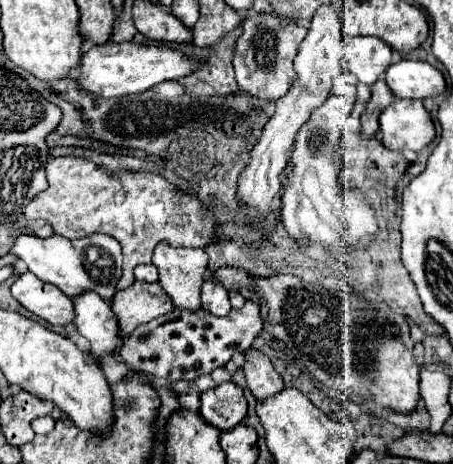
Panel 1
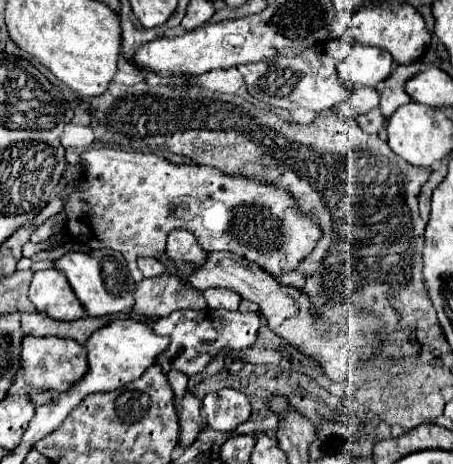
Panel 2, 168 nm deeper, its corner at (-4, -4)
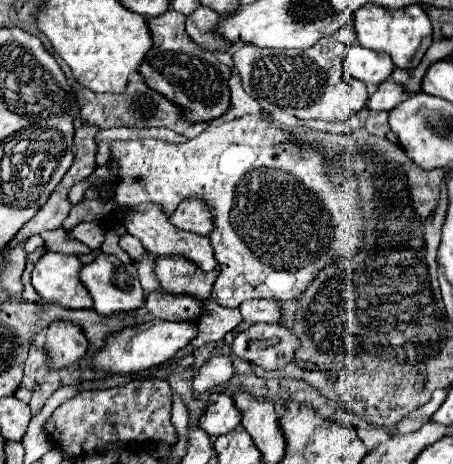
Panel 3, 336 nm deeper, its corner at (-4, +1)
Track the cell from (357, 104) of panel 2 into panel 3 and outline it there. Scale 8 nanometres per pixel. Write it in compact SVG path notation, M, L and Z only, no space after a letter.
M387 80L387 82L379 84L379 86L375 88L375 92L369 96L367 108L369 108L369 110L377 110L377 112L381 112L381 110L389 112L389 110L395 108L405 96L407 96L407 92L405 92L405 88L403 88L401 84L395 84L393 80Z

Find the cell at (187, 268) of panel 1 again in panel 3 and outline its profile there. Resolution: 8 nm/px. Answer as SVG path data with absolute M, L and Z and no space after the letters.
M195 196L185 198L179 204L179 208L171 214L169 220L173 226L181 230L189 230L189 232L203 234L203 236L209 236L213 230L211 208L207 208L207 202L203 198L195 198Z

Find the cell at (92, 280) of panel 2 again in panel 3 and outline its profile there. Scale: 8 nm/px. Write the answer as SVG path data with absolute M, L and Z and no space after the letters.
M101 254L95 262L85 264L81 268L81 282L85 284L85 288L93 296L95 312L99 312L101 316L111 316L111 314L117 314L117 312L131 312L131 310L137 310L145 304L145 292L139 284L135 266L123 264L115 256Z

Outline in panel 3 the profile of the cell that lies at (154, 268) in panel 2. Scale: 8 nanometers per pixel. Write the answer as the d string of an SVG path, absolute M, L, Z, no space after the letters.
M131 234L119 236L119 246L121 246L133 260L139 260L139 256L143 256L143 252L145 252L145 248L139 244L139 240L135 240L135 236L131 236Z

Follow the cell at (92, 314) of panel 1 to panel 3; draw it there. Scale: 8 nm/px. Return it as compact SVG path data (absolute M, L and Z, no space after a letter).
M151 320L141 326L125 328L123 332L109 336L105 348L93 358L91 366L95 370L105 372L141 372L151 366L159 366L171 360L179 350L183 350L193 338L197 338L197 322L167 322L167 320Z

